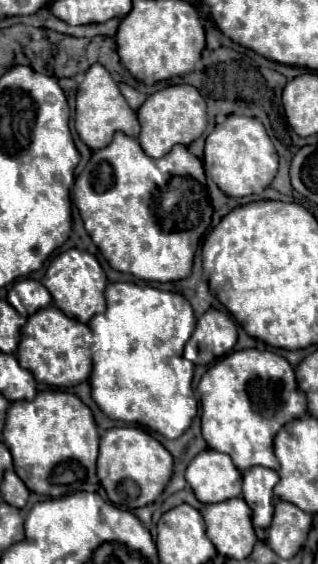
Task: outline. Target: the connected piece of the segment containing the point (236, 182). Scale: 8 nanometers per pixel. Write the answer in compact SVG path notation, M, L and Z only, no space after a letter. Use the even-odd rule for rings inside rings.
M231 114L207 136L203 166L211 178L215 176L215 184L227 196L241 198L249 194L261 194L273 182L277 174L277 152L267 136L265 126L257 118Z

